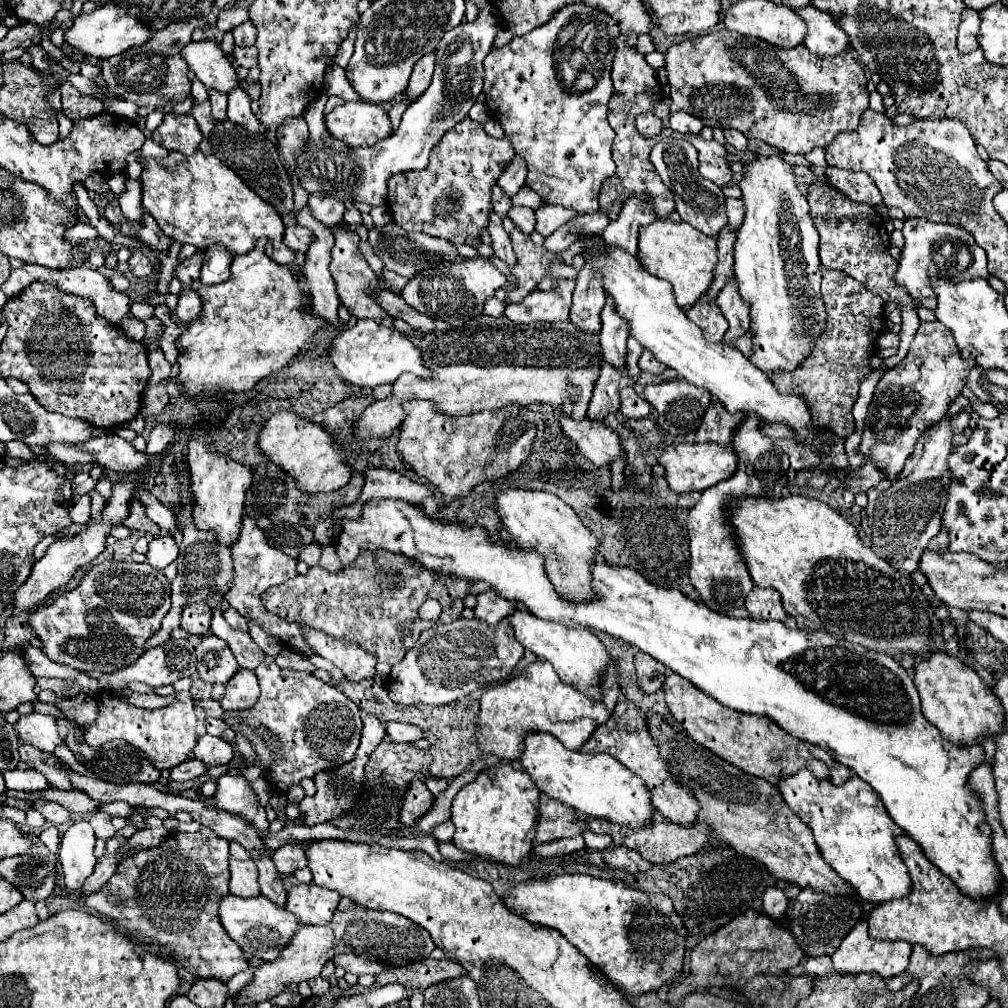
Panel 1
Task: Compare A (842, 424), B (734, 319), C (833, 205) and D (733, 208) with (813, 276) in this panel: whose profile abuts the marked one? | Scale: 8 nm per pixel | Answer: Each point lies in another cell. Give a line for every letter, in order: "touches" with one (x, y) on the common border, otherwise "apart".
A: touches (820, 332)
B: touches (745, 300)
C: touches (815, 226)
D: touches (743, 215)

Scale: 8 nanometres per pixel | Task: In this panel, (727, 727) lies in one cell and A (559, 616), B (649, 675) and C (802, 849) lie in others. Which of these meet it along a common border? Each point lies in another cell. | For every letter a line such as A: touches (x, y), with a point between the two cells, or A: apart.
A: touches (737, 709)
B: touches (664, 680)
C: touches (719, 755)

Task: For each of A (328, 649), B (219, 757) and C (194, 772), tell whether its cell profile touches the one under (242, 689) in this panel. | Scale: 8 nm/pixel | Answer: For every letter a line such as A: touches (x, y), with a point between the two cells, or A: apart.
A: apart
B: apart
C: apart

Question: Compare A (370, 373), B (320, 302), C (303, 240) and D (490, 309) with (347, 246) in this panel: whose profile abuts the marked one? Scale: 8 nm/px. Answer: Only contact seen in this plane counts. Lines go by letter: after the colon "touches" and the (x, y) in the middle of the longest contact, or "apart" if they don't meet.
A: touches (376, 321)
B: touches (329, 265)
C: apart
D: apart

